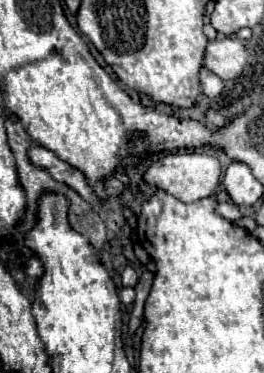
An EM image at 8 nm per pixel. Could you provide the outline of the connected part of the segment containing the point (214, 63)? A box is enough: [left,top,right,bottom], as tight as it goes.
[204,36,248,80]

